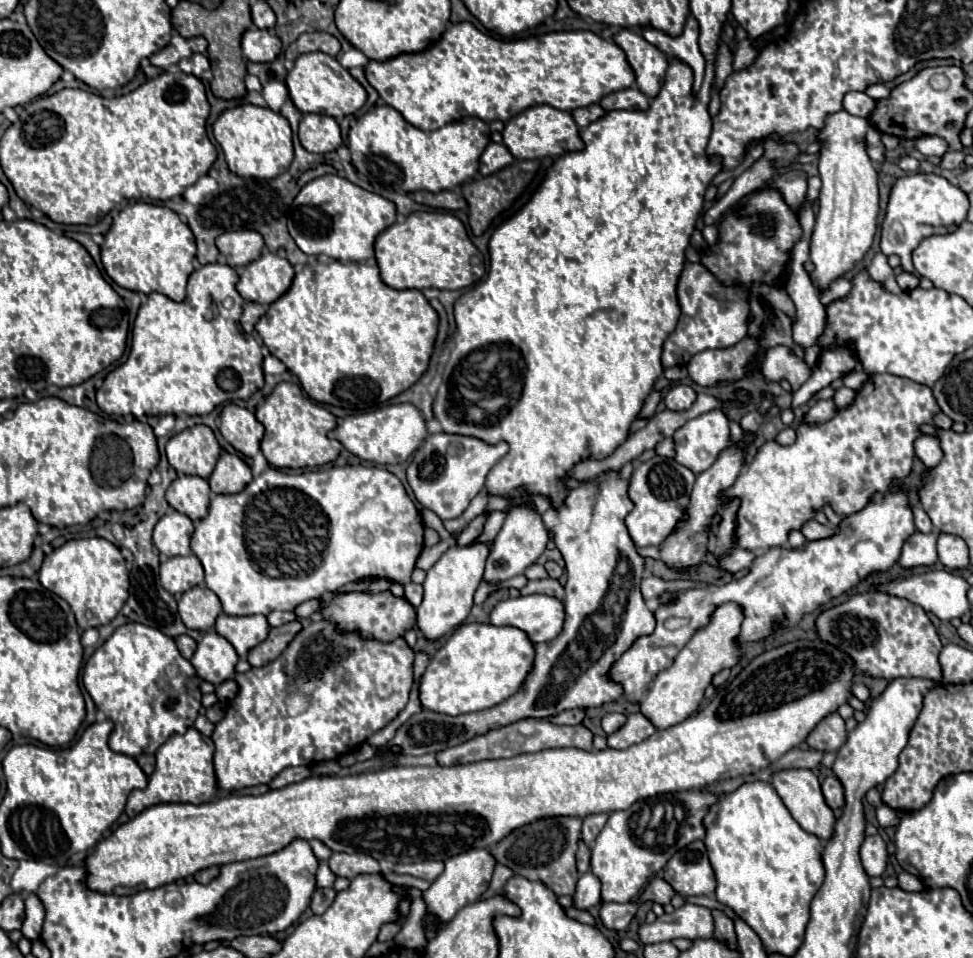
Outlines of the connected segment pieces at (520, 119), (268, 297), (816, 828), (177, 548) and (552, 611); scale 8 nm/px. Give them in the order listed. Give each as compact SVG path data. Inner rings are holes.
M533 106L511 118L503 130L503 144L519 160L563 156L567 152L577 152L585 148L579 136L579 126L575 124L571 112L557 110L553 106Z
M267 250L261 254L261 258L245 266L237 284L237 292L247 302L269 306L289 290L293 276L293 266L285 258Z
M783 770L777 772L773 776L773 788L775 792L781 796L783 804L787 806L787 810L791 812L791 816L801 824L801 828L821 840L829 840L833 836L833 828L835 828L835 814L833 810L829 810L823 794L821 794L821 786L817 776L811 770Z
M169 510L153 530L153 544L165 556L189 556L189 540L193 536L193 522L177 510Z
M529 594L501 600L491 612L491 624L515 626L539 644L553 640L565 622L565 606L559 598L545 594Z

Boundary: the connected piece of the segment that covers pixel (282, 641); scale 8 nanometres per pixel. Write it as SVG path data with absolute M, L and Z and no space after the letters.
M297 620L285 624L285 626L279 626L279 628L271 628L269 636L265 642L257 644L247 660L251 666L265 666L269 662L273 662L275 658L281 656L281 652L285 650L285 646L289 646L289 642L295 638L295 634L301 630L301 624Z

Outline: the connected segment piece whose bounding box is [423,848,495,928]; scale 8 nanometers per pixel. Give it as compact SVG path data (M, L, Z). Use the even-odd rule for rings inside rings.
M473 848L463 854L457 854L453 858L445 860L443 874L433 880L433 884L423 892L423 902L427 906L427 914L435 918L435 924L441 928L447 922L453 920L453 916L467 904L477 902L481 894L489 888L491 874L495 868L495 858L485 848Z

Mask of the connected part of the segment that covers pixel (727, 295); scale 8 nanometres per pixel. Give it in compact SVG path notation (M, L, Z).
M685 262L677 284L677 300L681 306L681 316L675 332L665 340L663 346L663 368L677 366L681 360L689 362L697 352L707 348L731 348L747 336L747 318L749 318L749 298L751 292L747 286L721 286L701 262Z

